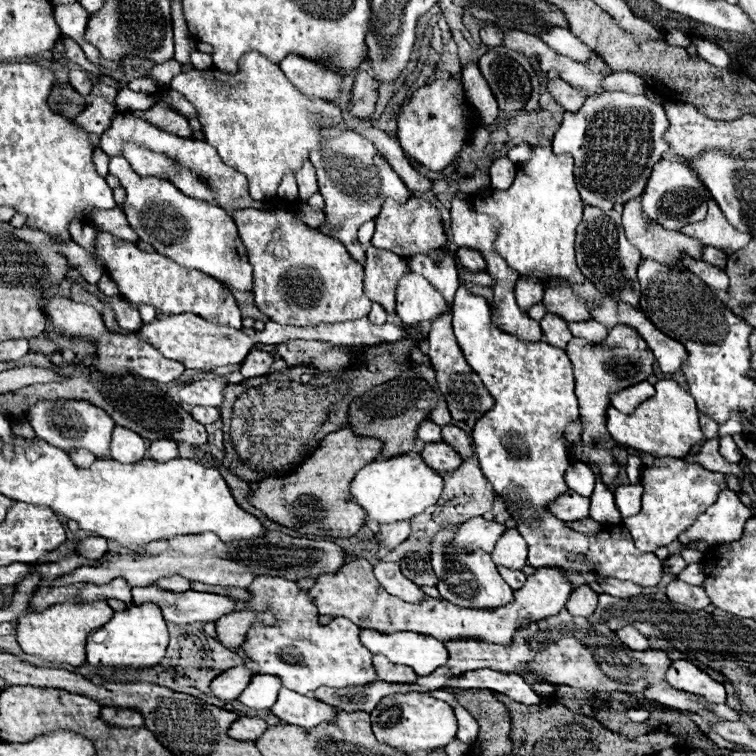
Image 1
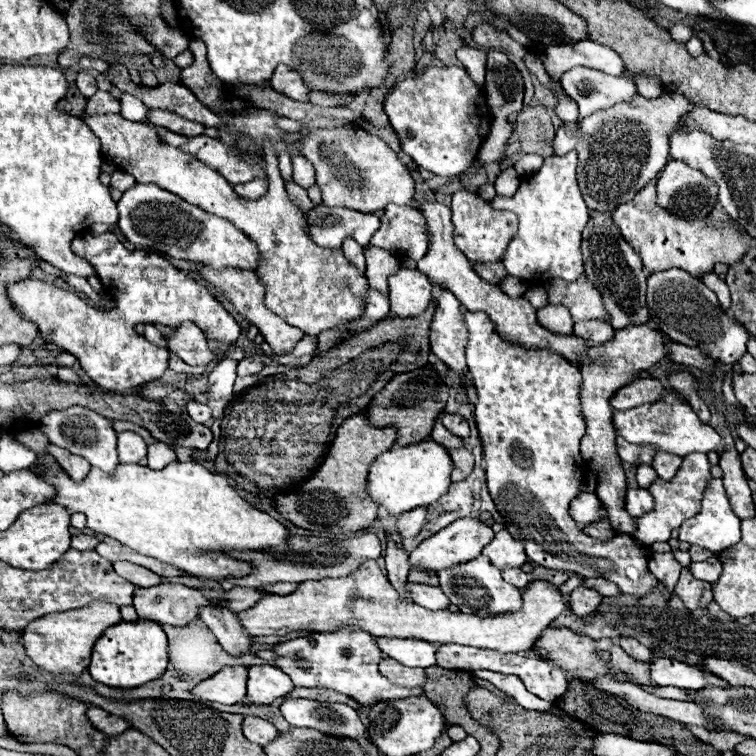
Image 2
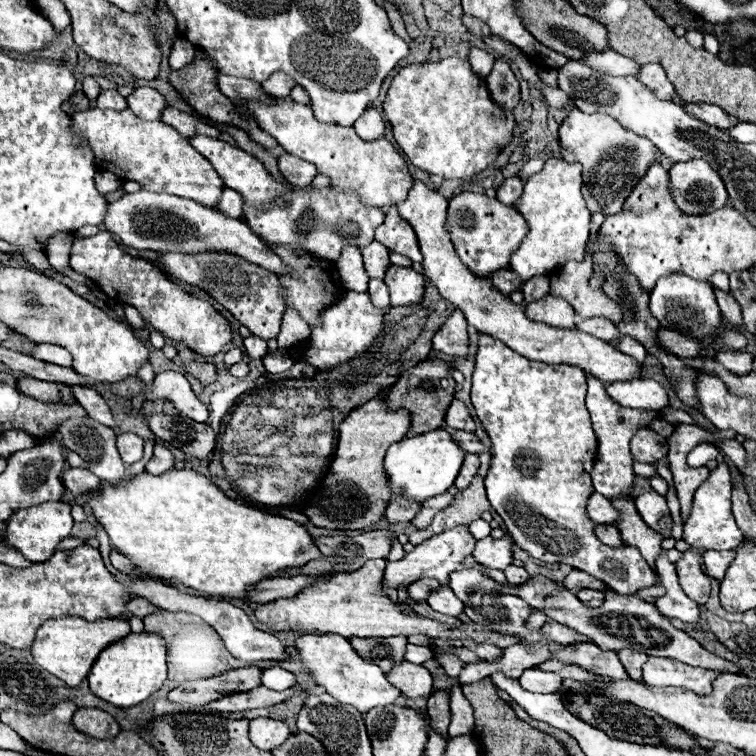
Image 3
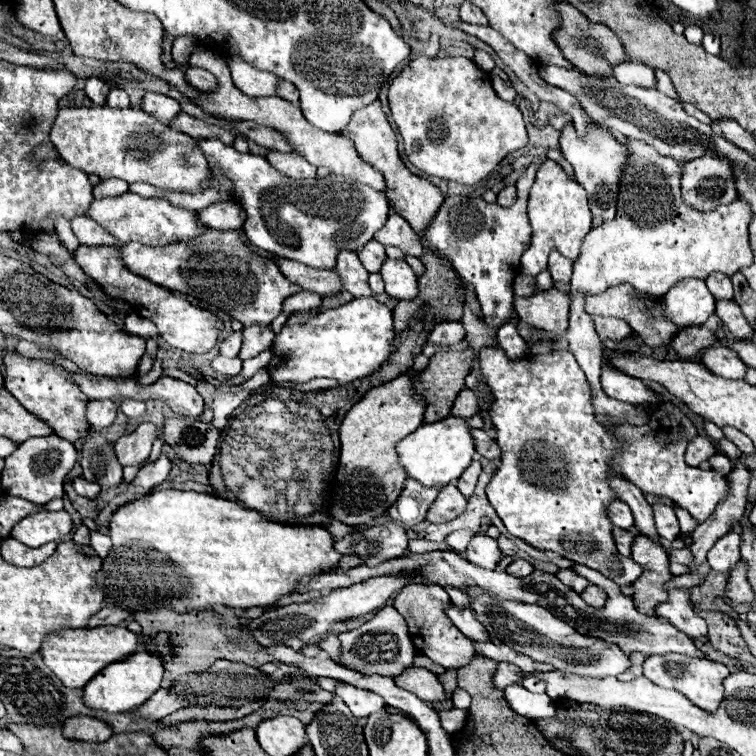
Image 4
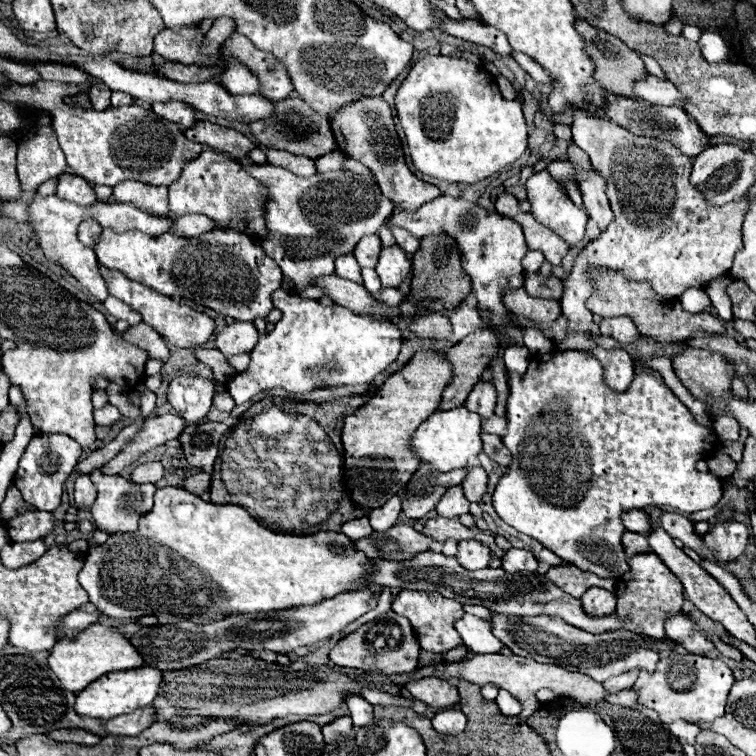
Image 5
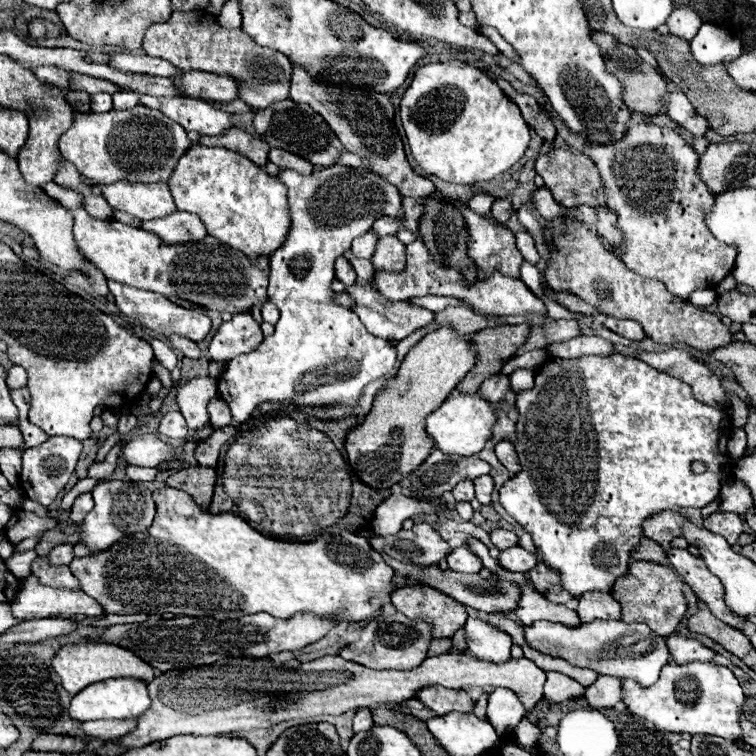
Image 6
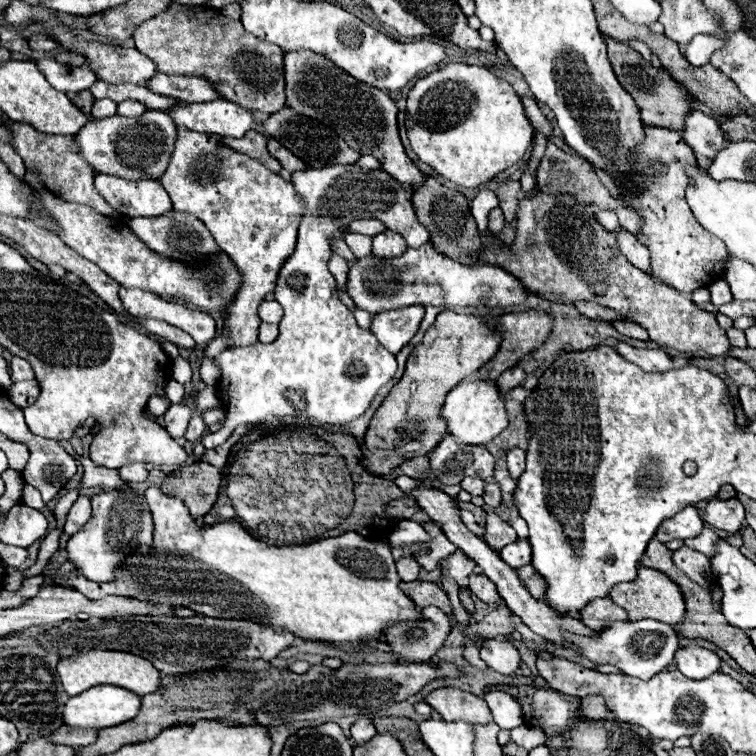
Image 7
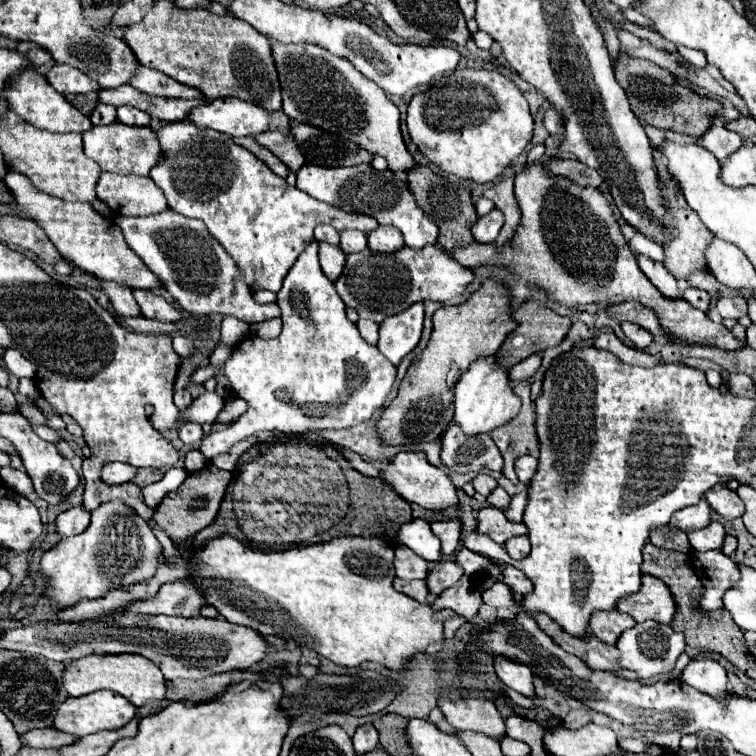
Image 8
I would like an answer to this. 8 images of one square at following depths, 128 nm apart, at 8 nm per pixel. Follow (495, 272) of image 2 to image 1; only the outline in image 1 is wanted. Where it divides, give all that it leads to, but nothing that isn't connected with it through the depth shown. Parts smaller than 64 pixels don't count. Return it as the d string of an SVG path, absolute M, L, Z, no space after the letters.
M458 248L458 260L462 262L462 266L470 272L488 272L488 264L484 262L484 258L480 256L480 252L470 250L470 248Z

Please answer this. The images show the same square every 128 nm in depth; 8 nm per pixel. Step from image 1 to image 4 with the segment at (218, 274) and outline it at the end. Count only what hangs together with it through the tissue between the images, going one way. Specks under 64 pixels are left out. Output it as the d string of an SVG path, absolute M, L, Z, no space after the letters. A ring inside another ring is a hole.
M126 192L124 196L116 196L116 198L94 200L88 206L86 216L98 222L104 230L108 230L116 240L124 244L136 240L148 246L164 246L164 244L176 244L182 240L190 240L206 232L206 228L198 224L196 212L184 212L182 208L172 208L172 204L166 204L166 200L142 198L132 192ZM276 256L272 260L280 266L282 274L292 284L302 286L308 292L316 292L320 296L334 296L344 290L342 280L334 270L316 270L316 268L310 268L304 264L296 264L292 260L278 260Z

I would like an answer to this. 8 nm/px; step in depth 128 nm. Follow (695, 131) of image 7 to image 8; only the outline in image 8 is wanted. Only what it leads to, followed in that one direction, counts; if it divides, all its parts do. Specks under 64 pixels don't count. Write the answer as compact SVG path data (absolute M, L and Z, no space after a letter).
M712 124L708 132L702 138L698 138L698 144L710 150L720 162L726 162L730 154L744 146L744 140L736 132L726 130L722 124Z

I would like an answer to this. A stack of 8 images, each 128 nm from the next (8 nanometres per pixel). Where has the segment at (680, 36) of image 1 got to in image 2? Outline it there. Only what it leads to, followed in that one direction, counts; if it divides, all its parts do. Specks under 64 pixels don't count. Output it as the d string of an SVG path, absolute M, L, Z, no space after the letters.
M676 24L676 26L672 26L670 28L670 34L672 34L672 38L676 40L676 42L688 42L690 40L690 36L692 36L692 30L688 28L688 26L684 26L684 24Z

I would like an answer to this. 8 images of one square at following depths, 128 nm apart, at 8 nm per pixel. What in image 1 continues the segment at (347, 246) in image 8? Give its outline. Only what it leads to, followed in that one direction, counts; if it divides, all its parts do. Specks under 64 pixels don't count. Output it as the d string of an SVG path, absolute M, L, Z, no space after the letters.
M370 246L366 250L366 278L364 278L364 290L372 302L378 302L388 314L394 314L394 294L398 278L404 276L410 268L406 266L406 260L396 256L394 252L380 250Z

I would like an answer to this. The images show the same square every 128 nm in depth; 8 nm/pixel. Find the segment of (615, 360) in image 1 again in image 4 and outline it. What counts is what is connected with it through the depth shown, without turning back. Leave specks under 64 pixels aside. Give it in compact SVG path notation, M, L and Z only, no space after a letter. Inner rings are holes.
M692 326L678 332L678 336L672 340L672 346L682 358L690 358L700 354L704 346L714 346L716 342L718 338L706 326ZM636 532L636 540L632 544L632 560L642 566L640 578L632 582L632 600L638 612L656 616L656 606L668 600L666 584L674 578L670 572L668 554L664 548L660 548L660 544L652 544L652 540Z

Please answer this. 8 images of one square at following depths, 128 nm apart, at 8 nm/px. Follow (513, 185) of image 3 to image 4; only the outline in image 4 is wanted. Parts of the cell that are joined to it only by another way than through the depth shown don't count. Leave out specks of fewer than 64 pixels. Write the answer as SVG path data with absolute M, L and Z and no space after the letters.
M506 186L504 190L500 190L500 194L498 194L498 204L500 206L508 208L514 202L516 202L516 186Z

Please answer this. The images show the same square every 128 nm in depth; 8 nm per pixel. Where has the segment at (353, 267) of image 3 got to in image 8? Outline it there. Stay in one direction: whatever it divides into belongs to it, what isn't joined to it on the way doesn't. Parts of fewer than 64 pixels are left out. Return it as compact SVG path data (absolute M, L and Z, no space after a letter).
M320 242L318 244L318 256L320 256L320 266L322 266L326 278L334 282L346 264L346 254L340 252L340 248L336 248L332 244Z

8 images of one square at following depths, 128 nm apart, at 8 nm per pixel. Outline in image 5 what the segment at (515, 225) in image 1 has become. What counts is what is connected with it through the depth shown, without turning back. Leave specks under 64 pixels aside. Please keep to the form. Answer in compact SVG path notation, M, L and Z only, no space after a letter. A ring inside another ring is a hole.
M542 170L526 182L528 200L532 202L532 216L546 228L558 232L570 248L574 248L586 230L588 216L584 210L576 208L572 200L562 192L560 184ZM528 250L524 260L522 260L522 266L526 272L538 272L538 268L542 266L544 262L544 254L538 252L538 250Z

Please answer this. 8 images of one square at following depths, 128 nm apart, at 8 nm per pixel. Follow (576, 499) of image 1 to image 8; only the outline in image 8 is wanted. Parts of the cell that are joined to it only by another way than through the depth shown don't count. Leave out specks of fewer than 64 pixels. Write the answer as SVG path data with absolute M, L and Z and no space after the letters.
M700 500L698 504L692 504L692 506L686 506L678 512L674 512L674 516L670 518L670 524L668 526L676 526L684 532L688 530L694 530L694 528L706 528L712 520L712 508L706 500Z

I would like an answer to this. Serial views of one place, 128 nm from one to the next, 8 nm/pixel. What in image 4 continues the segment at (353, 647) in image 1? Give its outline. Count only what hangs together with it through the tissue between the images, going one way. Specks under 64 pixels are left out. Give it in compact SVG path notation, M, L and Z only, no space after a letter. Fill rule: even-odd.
M330 634L330 636L326 636L324 640L320 640L318 646L328 654L330 660L338 662L338 654L340 654L340 640L338 640L336 634ZM340 682L340 686L336 688L336 696L348 704L356 718L368 718L372 712L378 712L386 706L384 700L380 700L380 696L376 696L374 692L360 690L344 682Z

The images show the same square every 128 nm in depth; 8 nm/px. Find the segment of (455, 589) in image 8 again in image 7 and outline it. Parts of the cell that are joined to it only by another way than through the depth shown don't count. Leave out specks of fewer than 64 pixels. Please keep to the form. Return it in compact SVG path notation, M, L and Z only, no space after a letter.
M428 606L422 612L426 616L424 620L418 620L416 624L398 624L396 628L388 628L388 636L384 636L384 642L392 648L392 652L410 662L422 662L434 656L446 642L448 634L452 632L452 620L440 608Z

